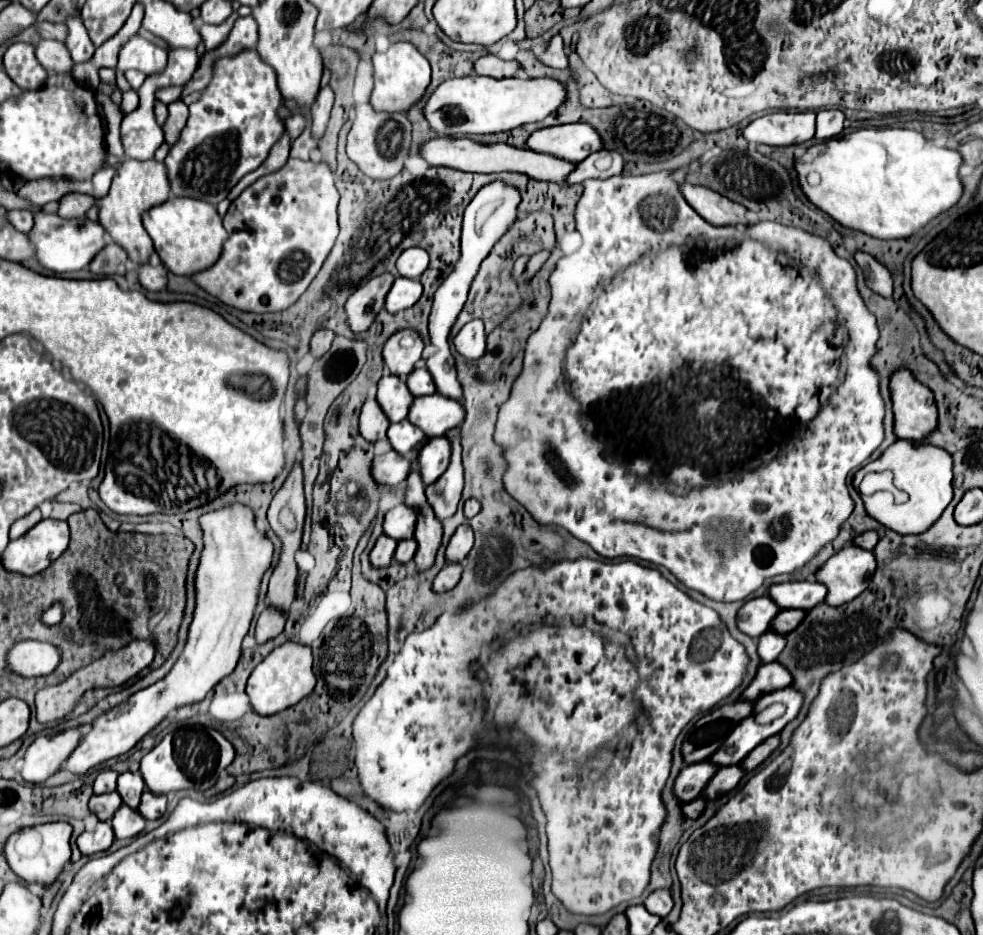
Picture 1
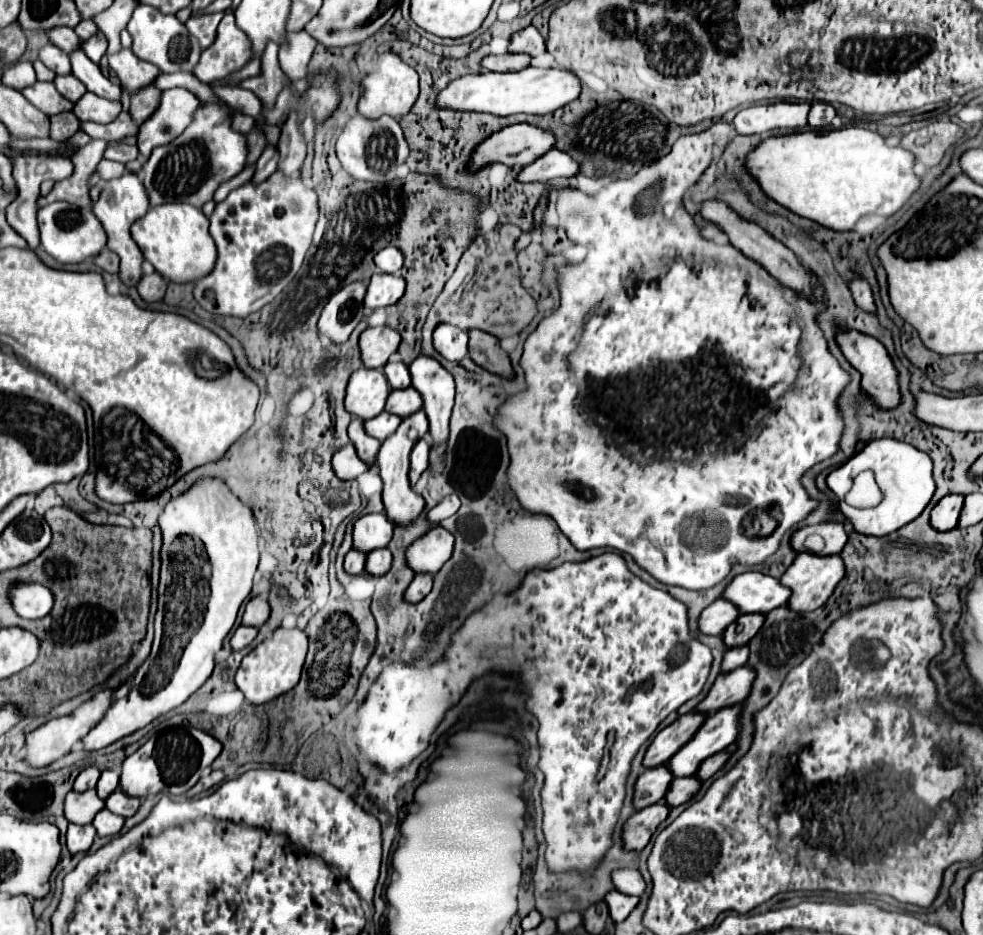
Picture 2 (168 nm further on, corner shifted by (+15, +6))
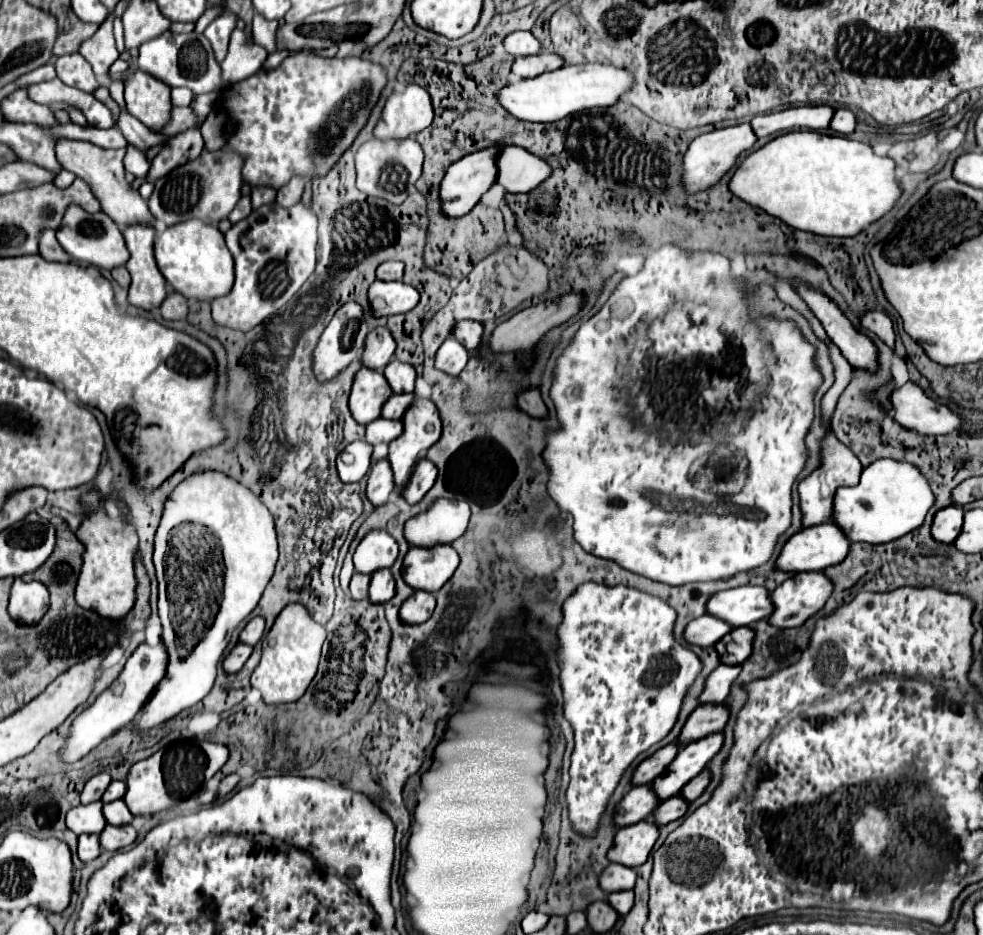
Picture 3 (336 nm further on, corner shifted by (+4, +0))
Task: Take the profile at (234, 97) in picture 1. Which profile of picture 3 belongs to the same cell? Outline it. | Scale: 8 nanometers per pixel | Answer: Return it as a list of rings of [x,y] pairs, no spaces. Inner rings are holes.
[[[202,151],[200,157],[176,167],[168,175],[156,181],[154,193],[148,201],[150,213],[164,225],[176,225],[188,219],[202,219],[216,225],[220,219],[228,217],[240,199],[242,189],[242,165],[244,157],[234,151]]]

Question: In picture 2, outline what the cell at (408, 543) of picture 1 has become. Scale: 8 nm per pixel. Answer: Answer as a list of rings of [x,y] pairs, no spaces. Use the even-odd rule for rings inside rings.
[[[381,549],[381,551],[371,551],[367,555],[367,561],[365,561],[365,573],[373,575],[373,577],[381,577],[389,571],[391,567],[391,553],[387,549]]]

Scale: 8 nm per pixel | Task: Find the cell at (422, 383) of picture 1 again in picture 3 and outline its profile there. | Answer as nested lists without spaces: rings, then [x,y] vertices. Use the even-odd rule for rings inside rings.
[[[394,359],[392,363],[386,365],[384,377],[388,379],[394,393],[412,393],[414,391],[416,371],[408,363],[402,363],[402,361]]]

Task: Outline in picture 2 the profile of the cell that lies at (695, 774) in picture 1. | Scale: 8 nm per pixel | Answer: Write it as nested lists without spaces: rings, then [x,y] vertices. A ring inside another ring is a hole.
[[[665,765],[645,769],[635,781],[635,793],[633,793],[633,807],[635,811],[641,811],[653,803],[659,803],[665,797],[665,791],[671,783],[671,773]]]

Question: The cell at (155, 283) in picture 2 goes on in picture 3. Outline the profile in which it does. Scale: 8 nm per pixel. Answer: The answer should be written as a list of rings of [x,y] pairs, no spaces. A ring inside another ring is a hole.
[[[168,293],[164,303],[160,305],[160,313],[164,319],[180,319],[182,315],[188,313],[188,305],[186,305],[186,299],[184,295],[180,293]]]

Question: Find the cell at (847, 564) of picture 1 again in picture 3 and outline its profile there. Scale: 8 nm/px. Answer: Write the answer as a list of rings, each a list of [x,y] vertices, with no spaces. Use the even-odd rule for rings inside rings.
[[[804,571],[772,591],[774,613],[768,623],[780,629],[798,627],[816,615],[832,595],[832,579],[822,571]]]

